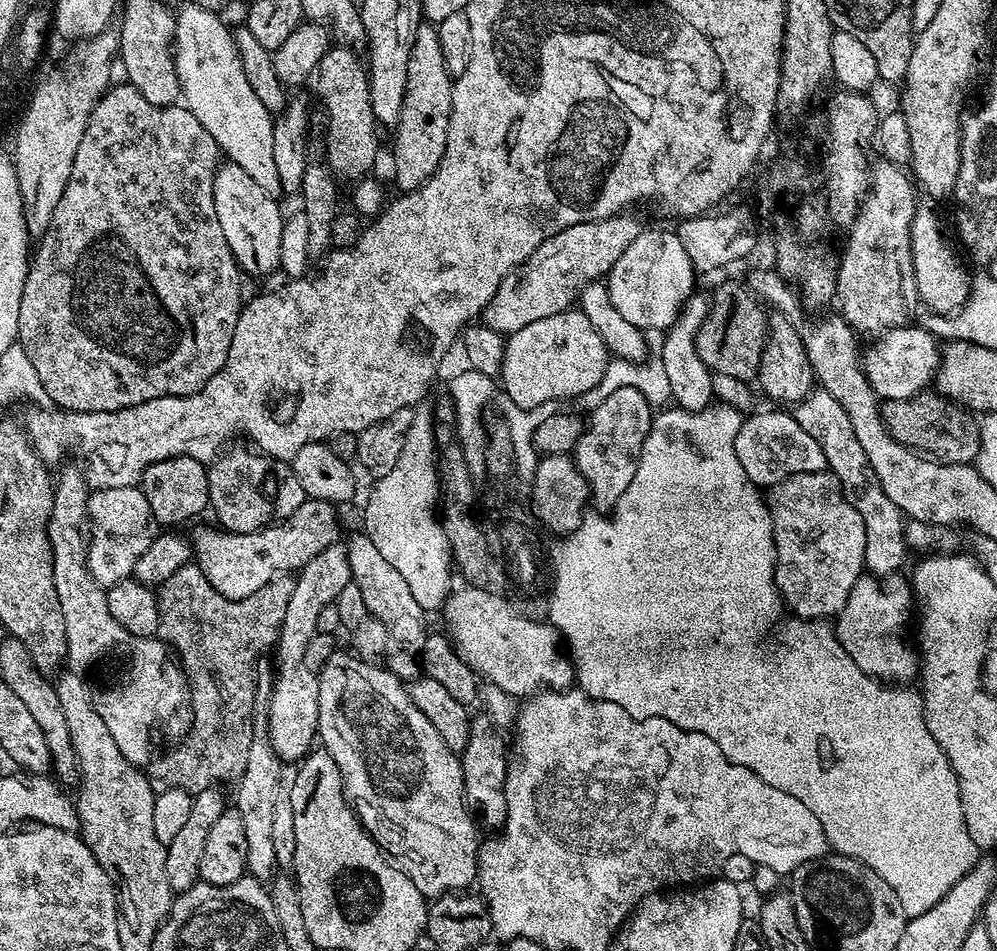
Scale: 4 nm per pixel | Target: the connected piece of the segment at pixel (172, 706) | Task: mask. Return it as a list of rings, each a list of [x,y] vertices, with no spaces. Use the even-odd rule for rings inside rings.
[[[68,468],[54,484],[52,509],[48,519],[48,537],[54,562],[54,588],[58,590],[58,602],[62,606],[62,618],[66,622],[67,667],[90,690],[94,710],[106,722],[118,750],[122,750],[126,762],[144,766],[153,759],[152,731],[161,728],[168,736],[183,737],[192,725],[192,691],[188,688],[187,675],[179,663],[168,664],[169,645],[156,636],[130,634],[114,614],[110,614],[108,594],[92,577],[88,569],[88,546],[86,543],[86,521],[88,518],[88,497],[90,485],[83,471]]]

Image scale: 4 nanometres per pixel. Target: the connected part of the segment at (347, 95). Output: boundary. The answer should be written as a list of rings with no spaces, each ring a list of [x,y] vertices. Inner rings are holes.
[[[348,46],[329,47],[316,68],[315,84],[317,94],[324,99],[324,116],[328,119],[328,137],[324,140],[323,155],[332,175],[349,182],[365,179],[376,164],[380,136],[376,133],[378,125],[374,106],[370,102],[368,69],[361,53],[359,56],[356,50]]]

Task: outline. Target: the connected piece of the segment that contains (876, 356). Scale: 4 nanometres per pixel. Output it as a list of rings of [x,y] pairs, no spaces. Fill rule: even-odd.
[[[905,326],[883,333],[868,349],[863,349],[864,373],[881,401],[917,396],[935,381],[940,368],[941,345],[924,328]]]

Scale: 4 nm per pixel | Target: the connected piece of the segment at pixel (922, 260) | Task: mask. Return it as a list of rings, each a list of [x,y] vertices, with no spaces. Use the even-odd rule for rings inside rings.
[[[924,206],[917,207],[914,222],[910,226],[910,250],[920,304],[923,307],[933,308],[936,312],[948,312],[947,314],[959,312],[960,307],[968,301],[970,272],[964,269],[964,264],[960,261],[961,253],[959,251],[956,253],[952,249],[939,218]]]

